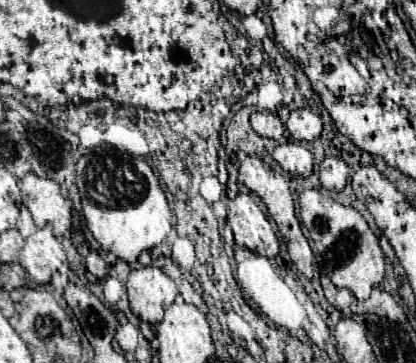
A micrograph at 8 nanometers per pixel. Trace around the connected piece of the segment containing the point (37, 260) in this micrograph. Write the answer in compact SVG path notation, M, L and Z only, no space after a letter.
M49 223L25 239L25 247L19 255L19 263L37 283L49 283L53 271L57 271L65 261L63 243L53 235L53 227Z

